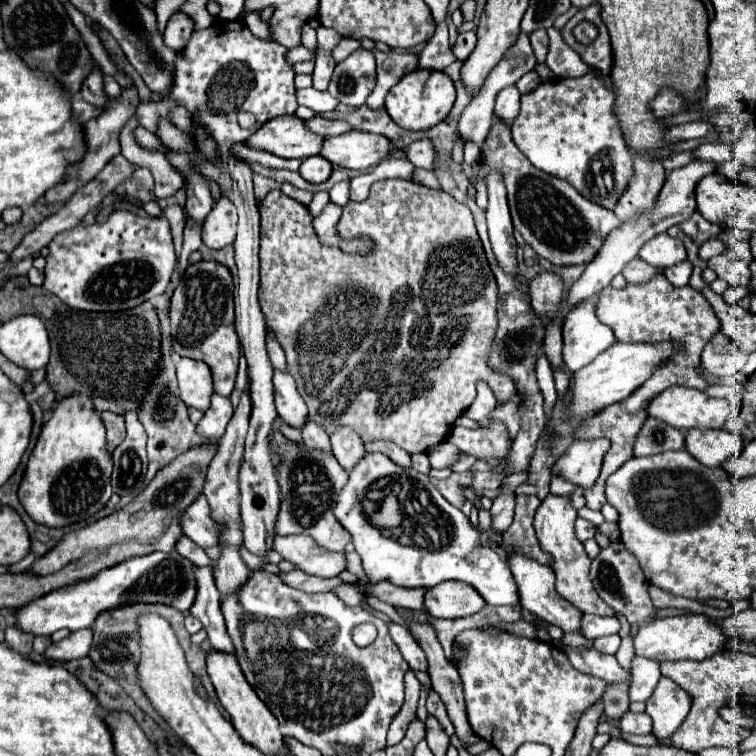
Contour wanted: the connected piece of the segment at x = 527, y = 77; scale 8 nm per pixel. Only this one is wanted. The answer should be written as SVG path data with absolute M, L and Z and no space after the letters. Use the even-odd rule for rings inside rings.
M532 70L519 79L519 81L516 83L516 87L521 94L525 94L535 89L541 82L542 80L537 75L536 71Z

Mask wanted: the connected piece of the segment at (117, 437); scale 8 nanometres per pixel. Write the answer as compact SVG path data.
M101 413L101 419L105 423L105 429L107 429L107 449L109 453L113 453L119 443L125 439L125 419L123 415L115 415L115 413Z

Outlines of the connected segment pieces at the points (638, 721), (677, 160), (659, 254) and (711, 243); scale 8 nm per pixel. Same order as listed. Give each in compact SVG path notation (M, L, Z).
M627 711L621 721L619 727L623 733L631 733L631 735L649 735L651 733L651 719L647 713L631 713Z
M683 151L683 153L677 153L677 155L671 157L671 159L665 159L665 161L663 161L663 167L665 167L667 171L671 171L671 169L677 169L677 167L687 165L691 159L693 159L693 151Z
M661 233L641 247L639 257L653 267L669 269L681 261L687 261L687 251L679 239L673 239L667 233Z
M709 239L709 241L705 241L705 245L699 249L699 257L707 261L707 259L711 259L711 257L723 255L723 253L727 251L725 245L727 245L727 243L721 241L721 239Z

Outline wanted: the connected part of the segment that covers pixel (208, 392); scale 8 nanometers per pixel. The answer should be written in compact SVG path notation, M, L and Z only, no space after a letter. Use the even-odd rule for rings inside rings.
M181 359L177 363L177 381L179 395L187 407L195 407L199 411L209 409L213 395L209 365L195 359Z

